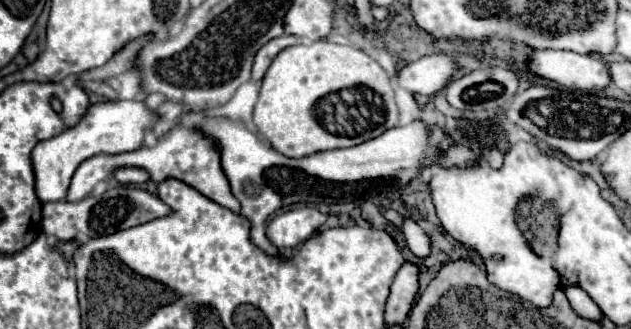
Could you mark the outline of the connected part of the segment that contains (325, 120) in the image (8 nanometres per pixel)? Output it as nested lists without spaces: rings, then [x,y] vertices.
[[[325,39],[283,49],[267,69],[253,109],[259,133],[291,159],[365,143],[395,127],[397,119],[391,79],[379,63],[359,49]]]

